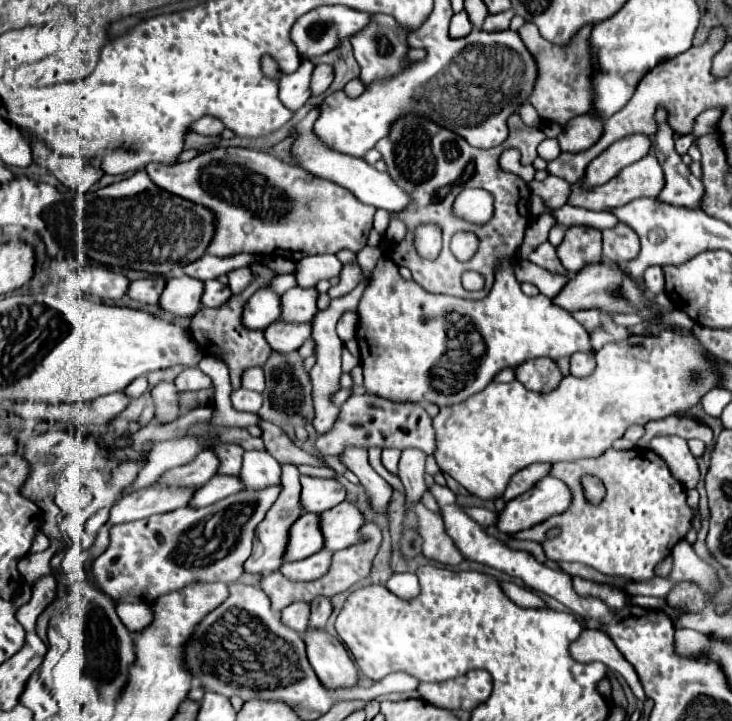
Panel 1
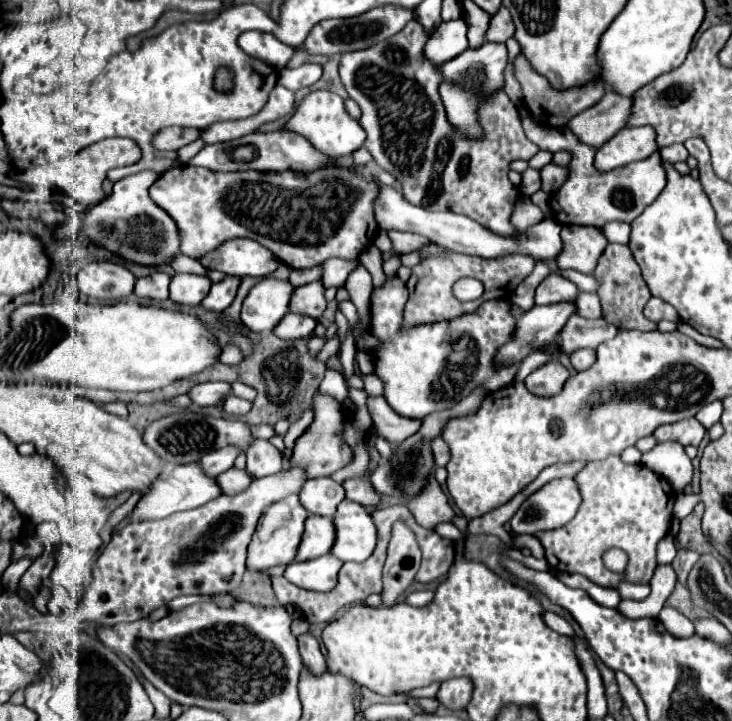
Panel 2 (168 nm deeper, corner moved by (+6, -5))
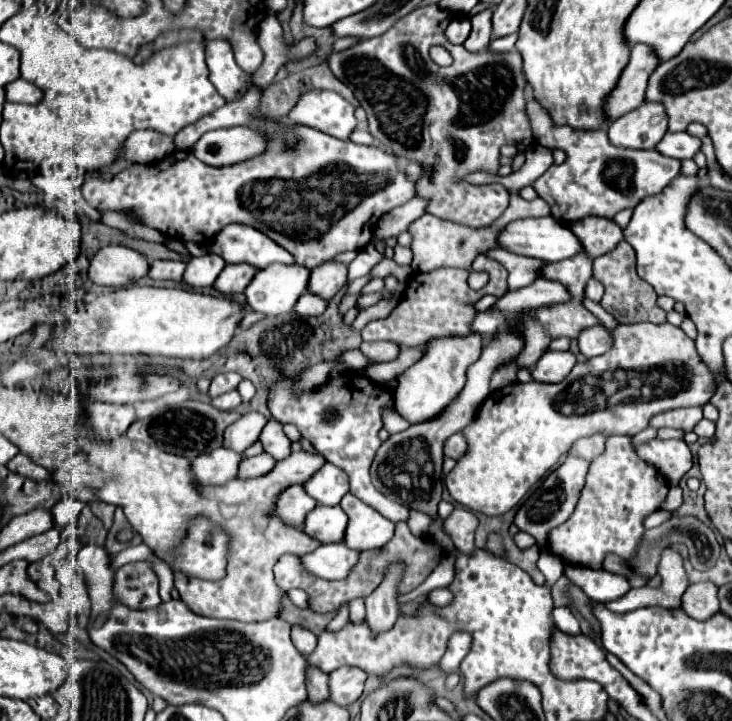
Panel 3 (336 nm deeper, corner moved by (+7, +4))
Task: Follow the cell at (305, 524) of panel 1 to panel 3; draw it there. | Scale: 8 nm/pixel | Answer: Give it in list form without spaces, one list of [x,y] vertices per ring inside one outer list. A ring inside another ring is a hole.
[[[317,506],[307,514],[303,530],[321,544],[341,542],[347,526],[347,516],[341,506]]]

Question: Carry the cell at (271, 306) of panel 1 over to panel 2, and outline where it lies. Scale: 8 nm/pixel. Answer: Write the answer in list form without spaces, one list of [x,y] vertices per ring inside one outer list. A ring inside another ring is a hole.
[[[264,279],[258,281],[242,303],[242,323],[252,331],[272,331],[288,311],[294,287],[290,281]]]

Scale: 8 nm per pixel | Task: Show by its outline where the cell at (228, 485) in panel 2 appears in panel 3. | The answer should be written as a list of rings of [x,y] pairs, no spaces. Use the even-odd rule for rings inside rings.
[[[259,454],[253,458],[243,458],[241,466],[239,466],[239,474],[237,478],[255,478],[255,476],[263,476],[267,474],[267,470],[271,470],[275,466],[275,460],[269,454]]]

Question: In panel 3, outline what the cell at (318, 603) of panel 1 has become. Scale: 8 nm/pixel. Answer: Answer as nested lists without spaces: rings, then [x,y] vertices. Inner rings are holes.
[[[307,666],[307,692],[311,702],[323,702],[329,698],[329,686],[327,686],[327,674],[323,670],[317,670],[317,666]]]

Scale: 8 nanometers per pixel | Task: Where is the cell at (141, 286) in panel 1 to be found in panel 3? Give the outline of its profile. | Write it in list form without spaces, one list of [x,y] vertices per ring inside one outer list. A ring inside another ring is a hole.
[[[155,260],[149,266],[149,276],[153,280],[175,280],[179,282],[185,272],[185,262],[179,260]]]

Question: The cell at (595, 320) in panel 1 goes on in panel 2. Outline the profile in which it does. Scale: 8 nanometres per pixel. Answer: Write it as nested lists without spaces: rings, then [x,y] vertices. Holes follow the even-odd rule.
[[[580,293],[576,301],[576,313],[586,319],[598,319],[600,313],[600,299],[596,293]]]

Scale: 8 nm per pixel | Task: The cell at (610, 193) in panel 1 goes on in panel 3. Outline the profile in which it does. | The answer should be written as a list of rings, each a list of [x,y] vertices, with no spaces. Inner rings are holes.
[[[535,98],[527,100],[527,120],[541,146],[567,152],[567,160],[561,166],[551,166],[533,184],[537,194],[549,204],[551,216],[563,224],[571,224],[585,216],[613,218],[619,210],[635,208],[643,198],[661,192],[679,174],[679,160],[663,156],[657,150],[617,148],[609,142],[605,130],[555,126],[547,110]]]

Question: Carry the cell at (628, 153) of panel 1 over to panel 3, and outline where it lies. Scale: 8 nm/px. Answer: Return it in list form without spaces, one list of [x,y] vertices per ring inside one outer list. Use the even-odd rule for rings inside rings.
[[[645,102],[639,106],[639,110],[631,110],[629,114],[623,114],[621,118],[613,120],[607,128],[609,142],[619,148],[655,148],[655,144],[665,136],[667,132],[667,114],[661,104]]]

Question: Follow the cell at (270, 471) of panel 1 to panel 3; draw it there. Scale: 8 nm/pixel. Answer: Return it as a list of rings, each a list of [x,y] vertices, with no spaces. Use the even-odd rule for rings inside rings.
[[[269,420],[263,428],[263,434],[259,436],[259,442],[263,444],[263,450],[271,454],[275,460],[283,460],[291,454],[291,440],[285,436],[283,426],[275,420]]]

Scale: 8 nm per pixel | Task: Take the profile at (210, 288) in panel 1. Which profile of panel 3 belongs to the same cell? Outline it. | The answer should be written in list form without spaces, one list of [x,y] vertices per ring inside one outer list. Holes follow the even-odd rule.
[[[227,264],[221,270],[221,274],[219,274],[219,278],[215,280],[213,286],[219,294],[239,294],[247,288],[247,284],[251,282],[255,272],[257,270],[249,264],[235,264],[235,266]]]

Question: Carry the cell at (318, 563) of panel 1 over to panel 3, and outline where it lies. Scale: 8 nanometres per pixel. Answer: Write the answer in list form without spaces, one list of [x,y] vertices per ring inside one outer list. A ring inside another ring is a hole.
[[[343,542],[321,544],[313,554],[301,556],[303,568],[323,580],[341,580],[355,566],[359,552],[347,548]]]

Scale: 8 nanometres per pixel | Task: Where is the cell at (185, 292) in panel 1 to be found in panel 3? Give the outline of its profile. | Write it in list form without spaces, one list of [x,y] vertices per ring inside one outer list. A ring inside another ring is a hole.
[[[205,254],[201,258],[191,258],[187,262],[187,270],[183,274],[183,282],[191,288],[207,288],[213,286],[219,272],[225,268],[223,258],[215,254]]]

